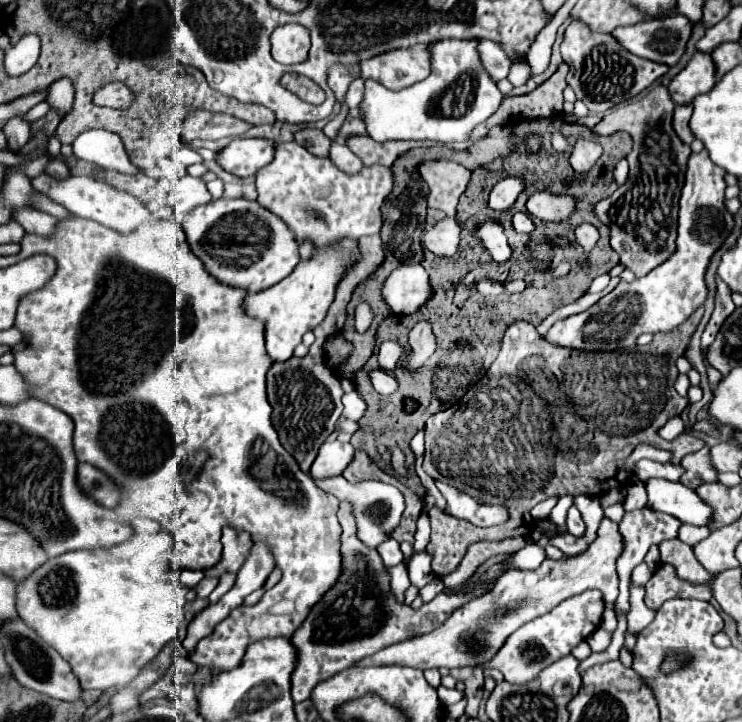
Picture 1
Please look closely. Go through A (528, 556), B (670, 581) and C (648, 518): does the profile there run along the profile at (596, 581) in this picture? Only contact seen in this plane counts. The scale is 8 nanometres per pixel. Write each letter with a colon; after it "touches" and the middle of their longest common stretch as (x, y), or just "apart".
A: touches (530, 569)
B: apart
C: touches (616, 562)

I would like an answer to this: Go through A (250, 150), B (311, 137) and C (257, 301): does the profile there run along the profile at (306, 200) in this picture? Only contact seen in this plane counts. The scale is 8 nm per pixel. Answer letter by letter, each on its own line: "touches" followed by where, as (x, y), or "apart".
A: touches (268, 162)
B: touches (309, 150)
C: touches (336, 241)

